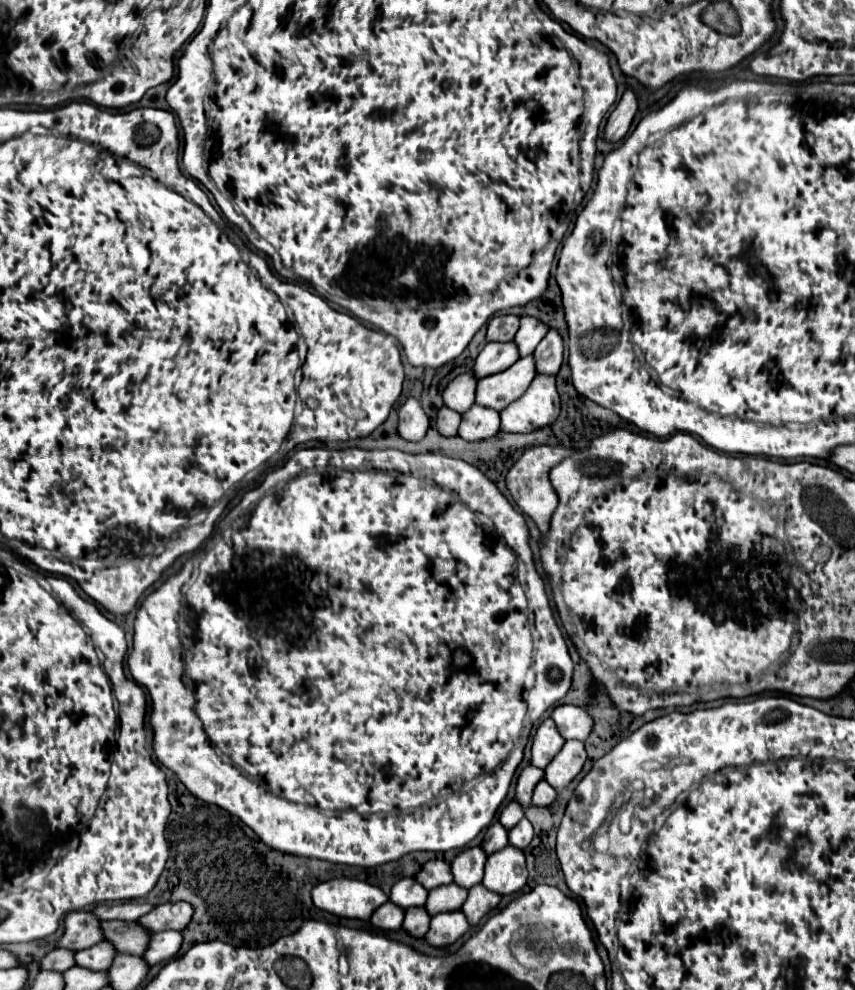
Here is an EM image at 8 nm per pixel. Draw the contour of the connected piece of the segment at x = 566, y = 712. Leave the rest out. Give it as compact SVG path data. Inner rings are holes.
M558 705L552 711L552 719L564 739L586 741L594 727L594 719L590 717L590 713L584 707L576 705Z

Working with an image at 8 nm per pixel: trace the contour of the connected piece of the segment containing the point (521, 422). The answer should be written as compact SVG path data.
M536 375L526 393L500 411L504 433L530 433L552 425L560 413L556 375Z

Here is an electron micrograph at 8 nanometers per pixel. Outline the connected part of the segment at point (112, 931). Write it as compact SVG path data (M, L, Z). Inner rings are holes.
M104 921L104 939L112 941L120 953L142 955L148 949L152 933L138 921Z

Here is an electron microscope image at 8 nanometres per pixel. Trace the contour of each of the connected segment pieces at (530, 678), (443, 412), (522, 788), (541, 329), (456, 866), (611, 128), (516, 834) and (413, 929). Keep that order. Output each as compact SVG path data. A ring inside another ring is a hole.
M326 446L299 448L291 455L284 467L270 472L257 489L252 489L245 493L240 503L219 521L213 536L202 549L196 552L193 558L189 559L178 573L170 575L158 589L154 589L142 601L142 605L140 605L140 609L136 613L136 621L134 621L134 647L132 647L130 655L128 655L128 669L130 669L130 675L134 677L134 681L138 685L144 685L144 689L148 691L150 701L152 701L150 725L152 725L152 733L154 733L152 749L154 749L156 759L166 769L170 769L178 777L178 781L194 797L198 797L198 799L202 799L206 803L218 805L224 811L228 811L230 815L238 817L268 847L272 847L276 851L298 855L298 857L310 857L310 859L340 863L340 865L352 865L352 867L376 867L376 865L384 865L384 863L390 863L390 861L398 861L398 859L402 859L404 855L408 855L412 851L462 849L484 827L490 825L496 809L506 799L510 781L512 781L518 765L522 762L522 751L524 751L528 733L534 727L534 721L538 721L540 715L548 707L552 707L554 703L562 701L566 697L570 685L572 685L572 669L574 669L574 663L570 659L570 653L568 653L566 641L562 637L562 631L558 629L558 625L554 621L554 615L552 615L552 609L550 609L550 603L548 603L548 597L546 597L544 581L542 581L540 573L536 571L534 553L532 553L532 547L530 547L530 531L528 531L528 525L526 525L522 513L518 513L508 503L508 499L498 491L498 487L478 467L474 467L474 465L470 465L466 461L460 461L460 459L454 459L454 457L448 457L448 455L438 455L438 453L418 453L418 455L412 455L412 453L404 453L404 451L398 451L398 449L372 449L372 451L366 451L366 449L356 449L354 447L354 449L338 451L338 449L329 449ZM274 797L286 799L290 803L274 803Z
M442 407L438 411L438 433L444 435L444 437L454 437L458 433L458 427L460 427L460 421L462 421L462 415L458 411L452 411L448 407Z
M534 765L524 767L520 777L518 777L518 785L516 785L516 801L524 803L528 807L530 799L532 799L532 793L534 793L534 787L542 779L544 779L544 769L538 769Z
M522 317L520 319L520 329L514 337L514 343L520 349L520 357L534 353L536 345L544 339L544 335L550 331L550 327L536 317Z
M480 845L470 847L460 851L454 861L452 861L452 875L454 875L454 883L470 889L472 885L482 881L482 873L484 873L484 863L486 863L486 853Z
M628 87L624 91L622 99L618 101L618 105L614 107L614 111L608 117L608 123L606 123L606 129L604 129L604 139L612 141L612 143L620 141L628 133L636 111L638 111L638 99L636 99L634 89Z
M524 817L516 827L512 827L508 831L508 837L510 837L510 845L514 845L518 849L526 849L532 841L532 823Z
M410 907L406 909L406 919L402 925L410 935L424 937L430 929L430 915L424 907Z

